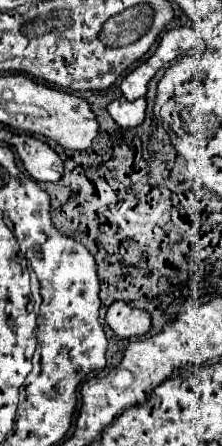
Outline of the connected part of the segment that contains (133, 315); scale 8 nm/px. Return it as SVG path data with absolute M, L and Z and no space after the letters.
M116 301L106 311L108 327L122 339L140 337L150 331L150 315L142 309L134 309L122 301Z

